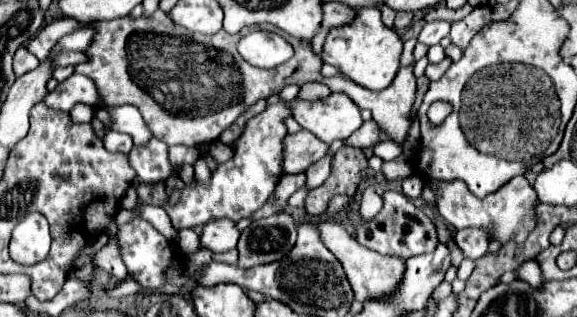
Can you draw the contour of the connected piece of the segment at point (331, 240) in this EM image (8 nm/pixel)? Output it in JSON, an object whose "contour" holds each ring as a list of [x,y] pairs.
{"contour":[[[327,219],[327,221],[321,221],[317,225],[317,231],[319,231],[319,237],[325,243],[325,247],[343,265],[343,269],[347,273],[347,279],[351,281],[351,287],[355,289],[355,299],[357,301],[365,301],[367,297],[381,297],[383,293],[391,293],[391,289],[395,287],[395,281],[399,281],[399,277],[403,277],[405,261],[401,257],[381,255],[377,251],[371,251],[371,249],[359,245],[357,239],[353,235],[349,235],[345,225]]]}

